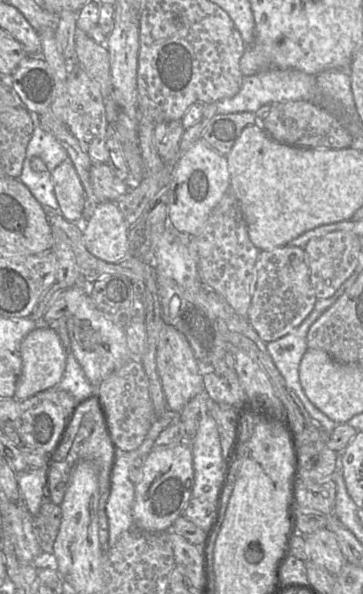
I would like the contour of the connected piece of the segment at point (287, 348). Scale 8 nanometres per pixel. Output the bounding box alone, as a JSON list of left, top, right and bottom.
[266,285,345,432]

